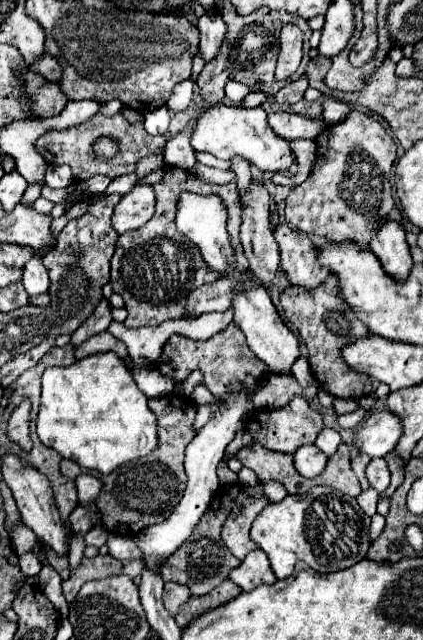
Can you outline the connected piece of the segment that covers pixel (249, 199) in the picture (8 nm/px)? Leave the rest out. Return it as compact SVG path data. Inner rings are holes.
M251 181L249 193L241 199L241 205L243 205L243 225L241 225L239 239L243 245L243 253L249 261L249 271L253 271L253 275L257 279L261 279L265 287L271 287L271 283L277 275L277 269L279 269L279 247L269 229L269 191L267 191L267 187L261 181Z

